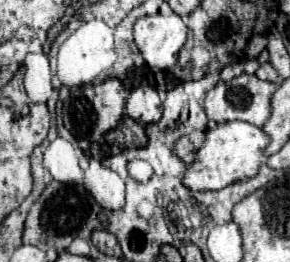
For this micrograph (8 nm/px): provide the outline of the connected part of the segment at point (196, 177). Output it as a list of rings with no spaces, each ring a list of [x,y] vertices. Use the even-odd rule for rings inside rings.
[[[244,121],[214,123],[206,129],[206,141],[196,151],[196,159],[184,173],[184,187],[190,191],[218,191],[236,181],[254,177],[260,169],[262,153],[268,145],[268,137],[260,127]]]

